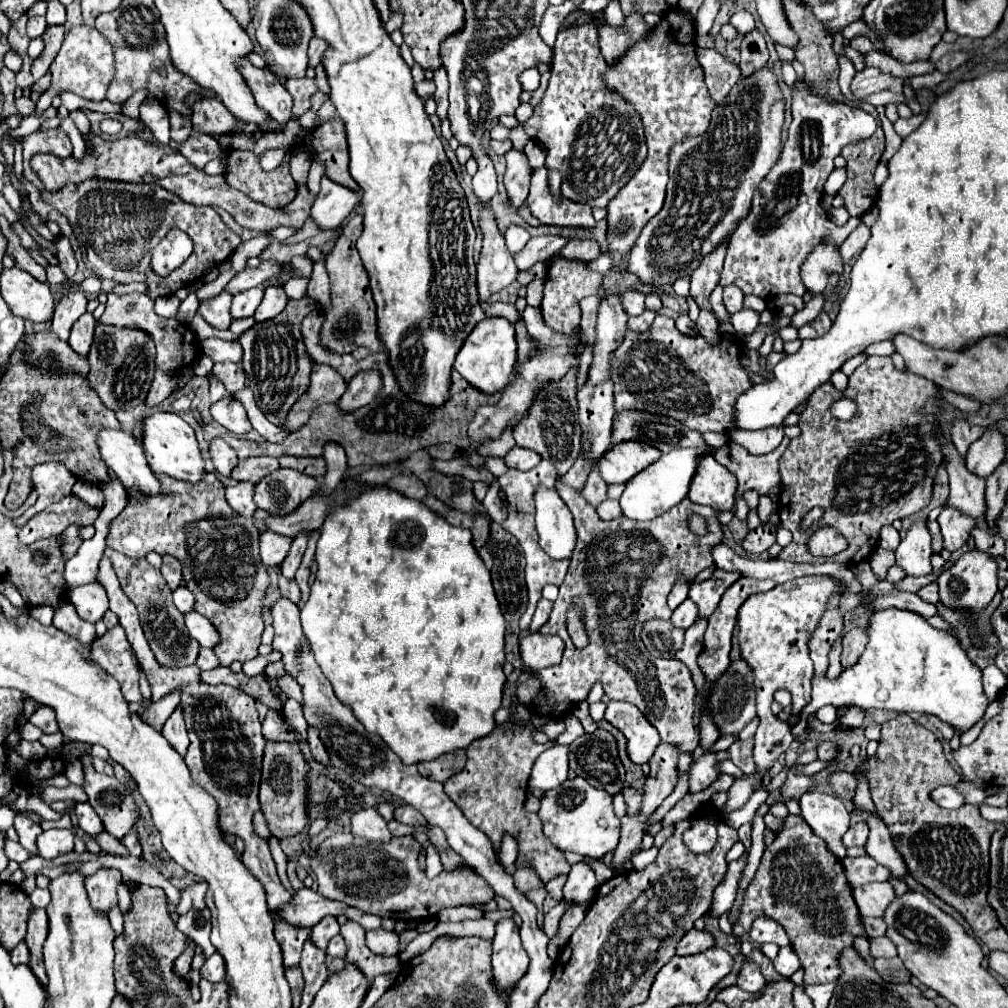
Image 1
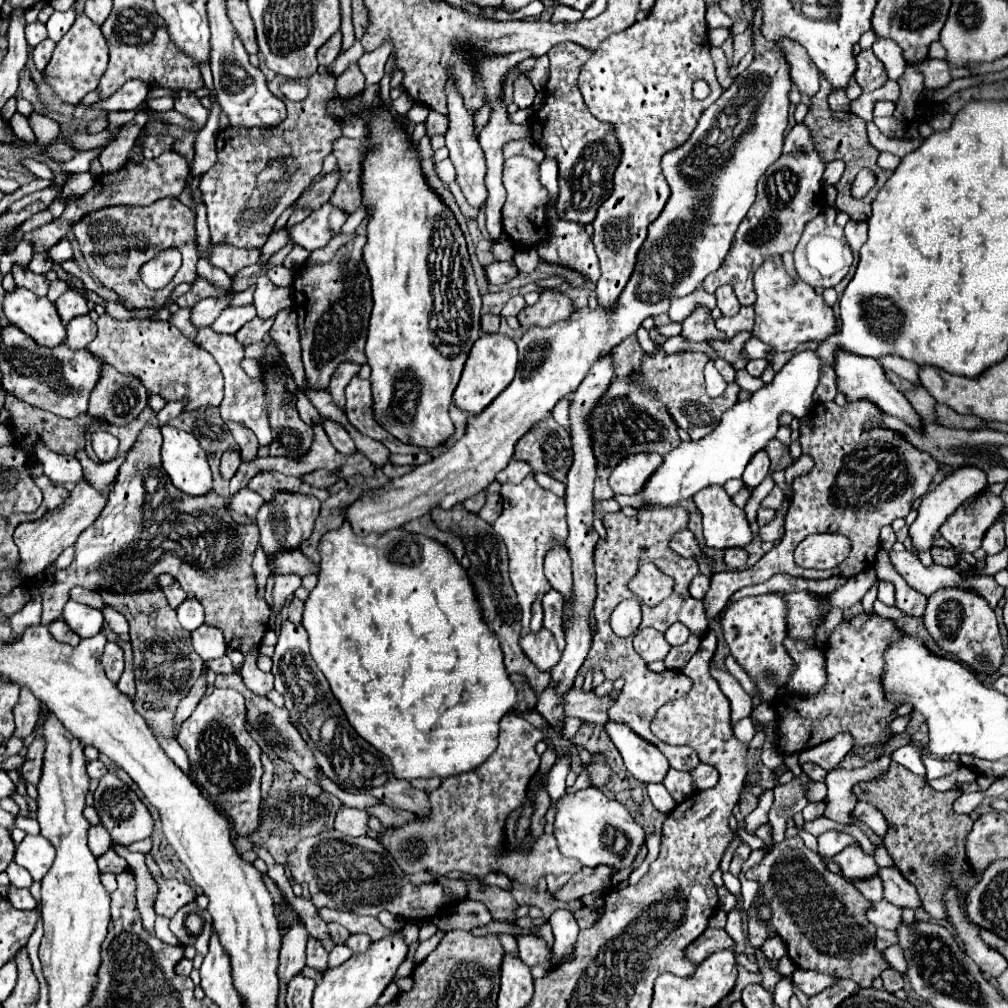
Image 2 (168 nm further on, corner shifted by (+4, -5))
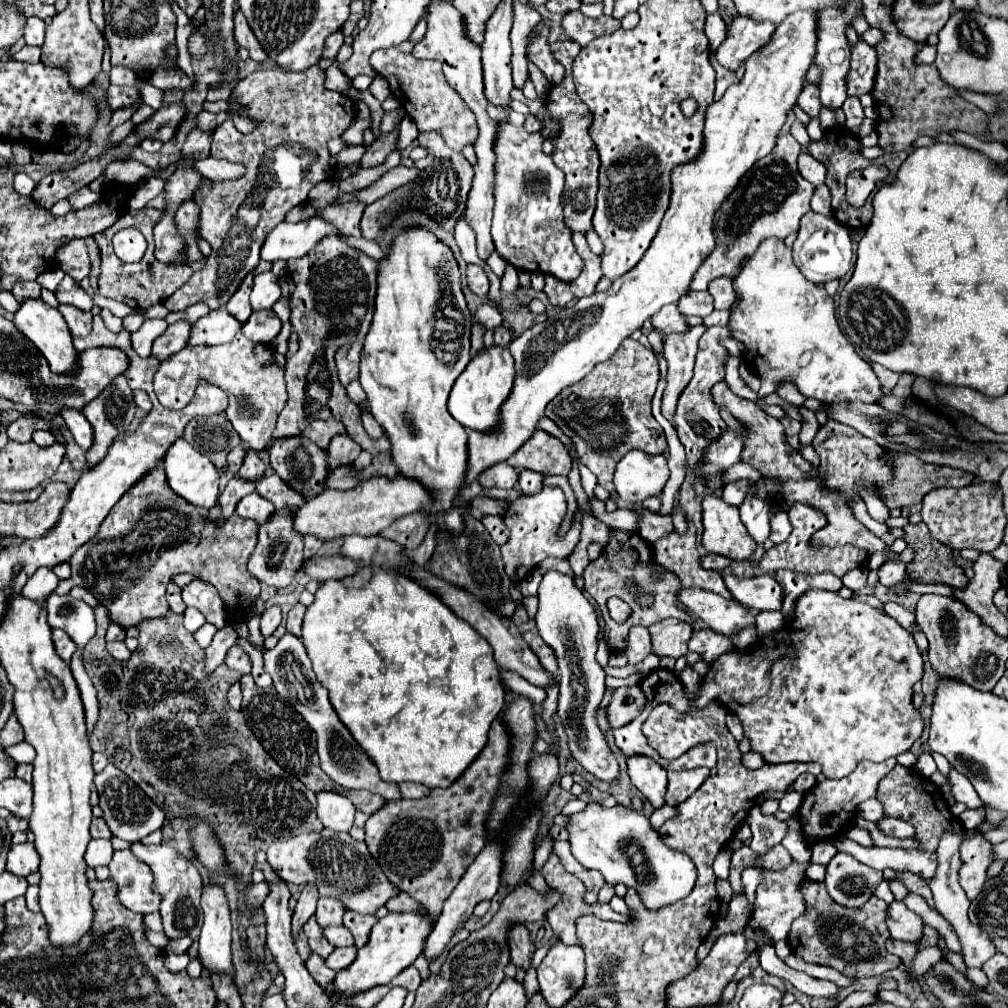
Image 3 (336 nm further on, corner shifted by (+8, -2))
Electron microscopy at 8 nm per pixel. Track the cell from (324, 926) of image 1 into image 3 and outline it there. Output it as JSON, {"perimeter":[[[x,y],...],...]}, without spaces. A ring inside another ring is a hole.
{"perimeter":[[[310,953],[308,961],[306,961],[306,969],[312,973],[312,977],[316,979],[316,983],[320,983],[324,989],[332,983],[332,979],[334,979],[334,975],[336,975],[332,969],[326,967],[324,959],[318,957],[318,953]]]}

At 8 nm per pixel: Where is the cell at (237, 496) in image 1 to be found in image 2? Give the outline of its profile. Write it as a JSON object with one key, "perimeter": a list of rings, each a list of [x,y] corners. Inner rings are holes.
{"perimeter":[[[244,488],[236,496],[230,498],[232,510],[238,514],[244,514],[244,516],[250,516],[250,518],[254,518],[258,514],[262,504],[264,504],[264,498],[256,492],[252,492],[250,488]]]}

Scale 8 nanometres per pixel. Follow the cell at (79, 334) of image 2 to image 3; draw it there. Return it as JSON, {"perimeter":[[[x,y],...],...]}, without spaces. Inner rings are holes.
{"perimeter":[[[60,305],[58,311],[64,315],[72,337],[84,337],[84,335],[90,333],[90,329],[92,329],[92,313],[80,311],[80,309],[72,307],[72,305]]]}

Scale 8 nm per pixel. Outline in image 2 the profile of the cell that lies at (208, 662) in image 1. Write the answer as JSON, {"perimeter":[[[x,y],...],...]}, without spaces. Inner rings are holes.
{"perimeter":[[[222,656],[222,658],[216,658],[216,660],[210,660],[208,666],[210,666],[210,670],[216,672],[216,674],[232,674],[232,672],[234,672],[234,666],[232,666],[232,662],[230,662],[228,656]]]}

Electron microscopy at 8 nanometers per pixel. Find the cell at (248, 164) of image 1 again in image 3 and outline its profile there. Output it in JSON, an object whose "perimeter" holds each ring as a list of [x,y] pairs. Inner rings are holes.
{"perimeter":[[[312,65],[310,69],[300,73],[288,73],[280,69],[258,69],[232,89],[230,99],[236,101],[240,109],[228,111],[230,117],[212,133],[210,157],[242,163],[246,167],[246,173],[238,179],[226,181],[212,181],[204,177],[204,187],[200,187],[200,193],[196,193],[194,201],[200,205],[200,233],[210,243],[212,253],[202,259],[202,269],[196,269],[192,277],[164,301],[168,311],[184,311],[186,307],[198,301],[208,303],[210,309],[222,309],[232,297],[232,293],[238,289],[242,279],[258,265],[264,237],[268,237],[268,233],[284,219],[284,215],[294,205],[306,201],[308,191],[316,183],[332,177],[328,141],[340,137],[354,121],[356,103],[344,93],[326,89],[324,79],[326,73],[318,65]],[[238,115],[252,119],[256,123],[256,129],[248,135],[240,133],[232,121],[232,117]]]}

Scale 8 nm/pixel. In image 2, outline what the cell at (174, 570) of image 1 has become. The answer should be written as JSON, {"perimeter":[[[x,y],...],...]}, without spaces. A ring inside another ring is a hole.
{"perimeter":[[[178,582],[172,584],[172,586],[168,586],[168,588],[164,588],[164,594],[166,594],[166,598],[168,598],[168,604],[170,604],[174,610],[186,600],[186,592],[180,588]]]}

